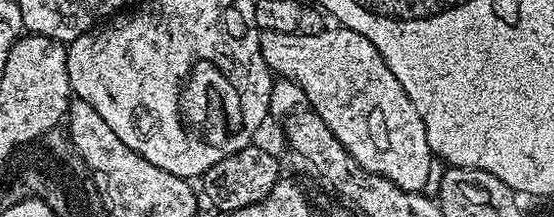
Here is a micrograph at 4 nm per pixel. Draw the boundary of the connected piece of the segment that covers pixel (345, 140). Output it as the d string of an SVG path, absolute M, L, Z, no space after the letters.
M329 26L318 35L303 36L297 32L281 33L262 30L260 54L270 70L280 77L294 80L305 92L308 107L327 124L342 146L362 168L371 174L393 181L407 192L423 191L433 155L427 144L427 132L419 112L403 86L396 80L386 61L371 40L342 26Z

